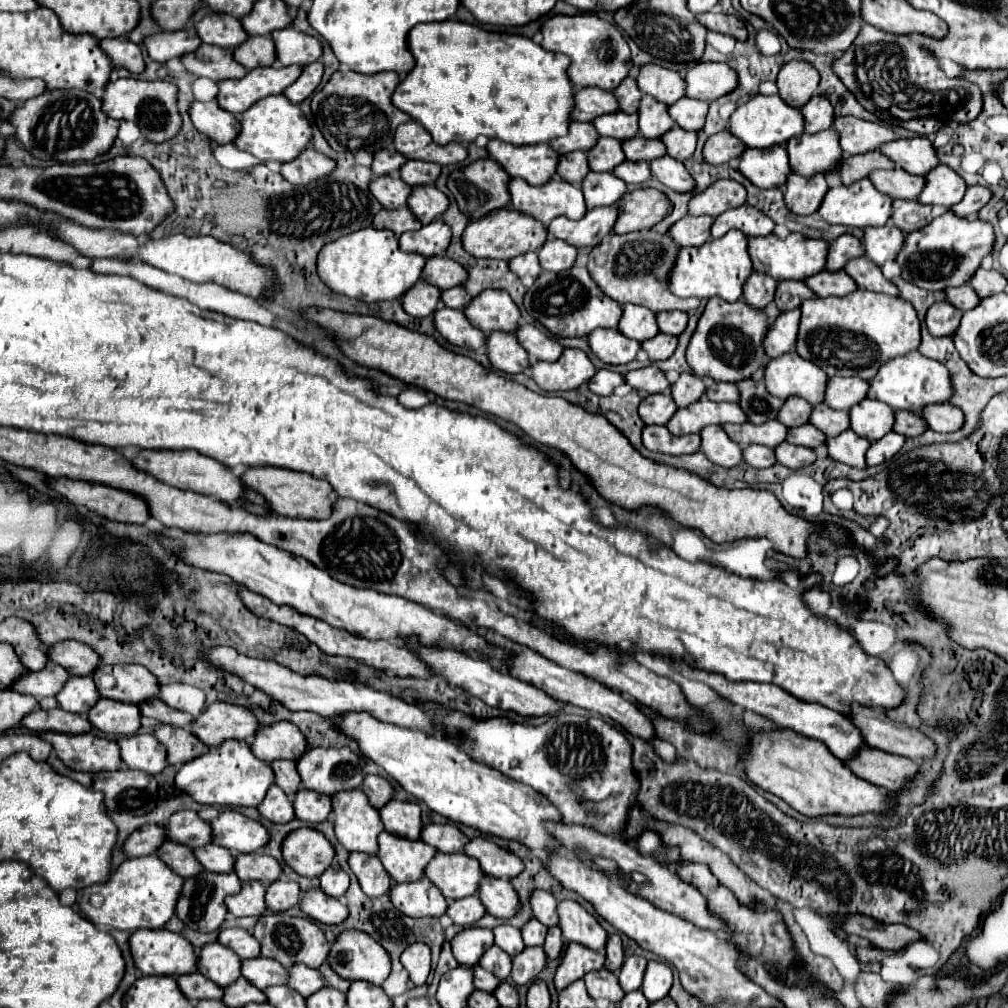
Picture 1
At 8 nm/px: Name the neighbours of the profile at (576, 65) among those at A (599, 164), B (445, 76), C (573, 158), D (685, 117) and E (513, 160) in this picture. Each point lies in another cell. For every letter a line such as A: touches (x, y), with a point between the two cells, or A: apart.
A: apart
B: touches (567, 66)
C: apart
D: apart
E: apart

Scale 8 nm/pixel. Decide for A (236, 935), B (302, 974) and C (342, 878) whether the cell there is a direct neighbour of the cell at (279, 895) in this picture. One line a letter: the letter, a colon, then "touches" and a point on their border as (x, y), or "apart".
A: apart
B: apart
C: apart

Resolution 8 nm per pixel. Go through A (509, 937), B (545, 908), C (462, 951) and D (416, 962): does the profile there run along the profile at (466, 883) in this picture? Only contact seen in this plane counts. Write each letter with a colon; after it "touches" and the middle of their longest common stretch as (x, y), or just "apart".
A: apart
B: apart
C: apart
D: apart

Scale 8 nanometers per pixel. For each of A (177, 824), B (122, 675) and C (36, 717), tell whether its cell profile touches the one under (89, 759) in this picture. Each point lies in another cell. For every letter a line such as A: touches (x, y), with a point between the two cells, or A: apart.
A: apart
B: apart
C: touches (63, 732)

